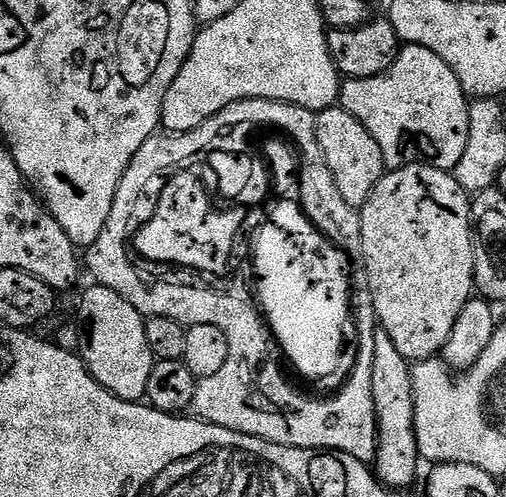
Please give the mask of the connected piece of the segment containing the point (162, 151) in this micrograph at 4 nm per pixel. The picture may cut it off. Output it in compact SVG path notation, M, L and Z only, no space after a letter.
M244 98L241 102L223 108L215 116L199 124L199 128L186 134L153 134L145 141L143 148L135 152L131 164L127 164L127 172L123 172L123 180L119 180L119 188L115 188L115 201L111 203L107 224L103 224L99 240L95 240L95 244L91 244L84 251L83 262L87 267L87 274L93 277L90 279L96 285L119 292L119 296L123 296L123 300L127 300L127 304L134 306L142 316L167 316L171 320L186 324L213 322L215 328L219 328L219 332L227 336L227 364L220 372L215 372L215 376L200 379L195 388L191 410L201 421L210 422L212 426L222 426L231 432L262 438L280 446L294 446L304 450L338 450L347 452L347 456L355 456L355 460L360 462L372 463L377 456L377 417L375 400L371 400L371 358L368 353L358 354L353 373L346 378L345 385L334 393L337 394L334 398L308 398L307 395L293 390L292 384L285 379L286 371L275 360L272 341L265 326L261 326L261 318L257 318L257 314L253 314L249 306L233 302L233 298L217 298L217 294L205 294L205 286L199 282L201 270L198 267L179 264L171 268L166 278L166 275L160 272L143 275L125 263L124 242L127 232L133 226L131 211L133 202L137 202L141 186L147 184L152 187L160 174L168 175L178 168L185 172L209 170L210 178L207 178L207 182L212 193L225 201L222 203L242 213L238 226L257 226L259 232L263 232L269 222L272 222L273 214L281 210L281 206L297 206L297 214L301 214L306 224L311 224L311 230L315 234L325 232L331 236L337 246L337 254L347 256L347 252L350 252L360 255L363 248L361 211L343 200L335 184L335 176L331 176L331 168L327 168L327 160L317 143L317 120L314 111L266 98Z

